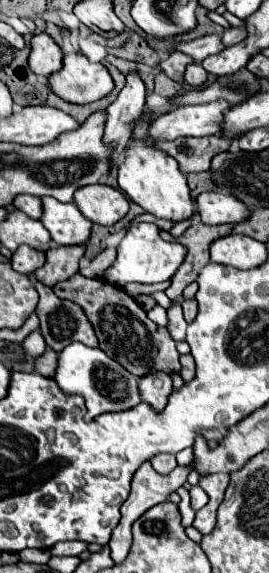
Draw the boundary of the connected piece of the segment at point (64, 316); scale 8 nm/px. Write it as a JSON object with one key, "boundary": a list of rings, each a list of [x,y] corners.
{"boundary":[[[27,274],[27,278],[39,292],[39,304],[35,308],[35,314],[41,320],[39,330],[47,346],[59,352],[63,346],[67,346],[67,342],[77,340],[95,348],[97,336],[83,308],[71,300],[57,298],[49,286],[35,278],[35,274]]]}

